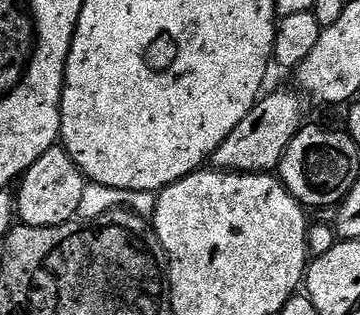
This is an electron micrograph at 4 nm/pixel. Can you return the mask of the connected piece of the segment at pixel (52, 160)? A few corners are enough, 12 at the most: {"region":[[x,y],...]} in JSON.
{"region":[[49,147],[17,184],[27,227],[71,222],[86,176]]}

